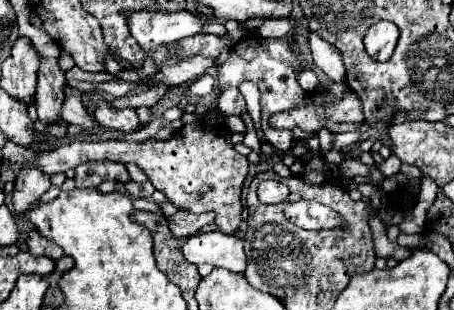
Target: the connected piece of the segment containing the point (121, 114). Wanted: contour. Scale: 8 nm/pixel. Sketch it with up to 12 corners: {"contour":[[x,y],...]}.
{"contour":[[99,103],[99,125],[123,133],[139,129],[135,109],[111,109]]}

